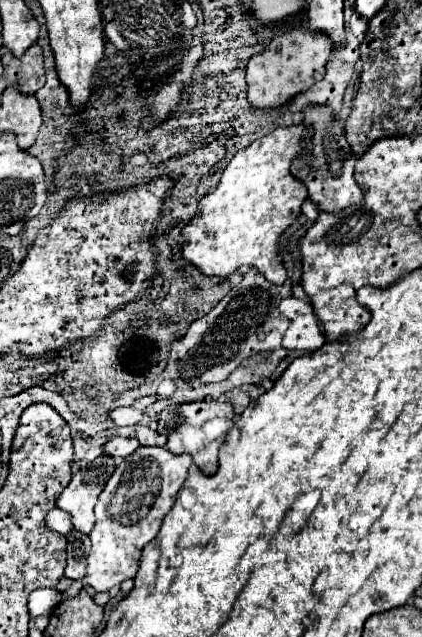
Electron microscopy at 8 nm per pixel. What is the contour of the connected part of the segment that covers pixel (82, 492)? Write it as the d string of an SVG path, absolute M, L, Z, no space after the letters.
M100 455L86 469L74 473L70 485L56 497L56 507L72 517L72 529L80 533L90 533L94 527L94 505L106 479L110 479L116 461L108 455Z

